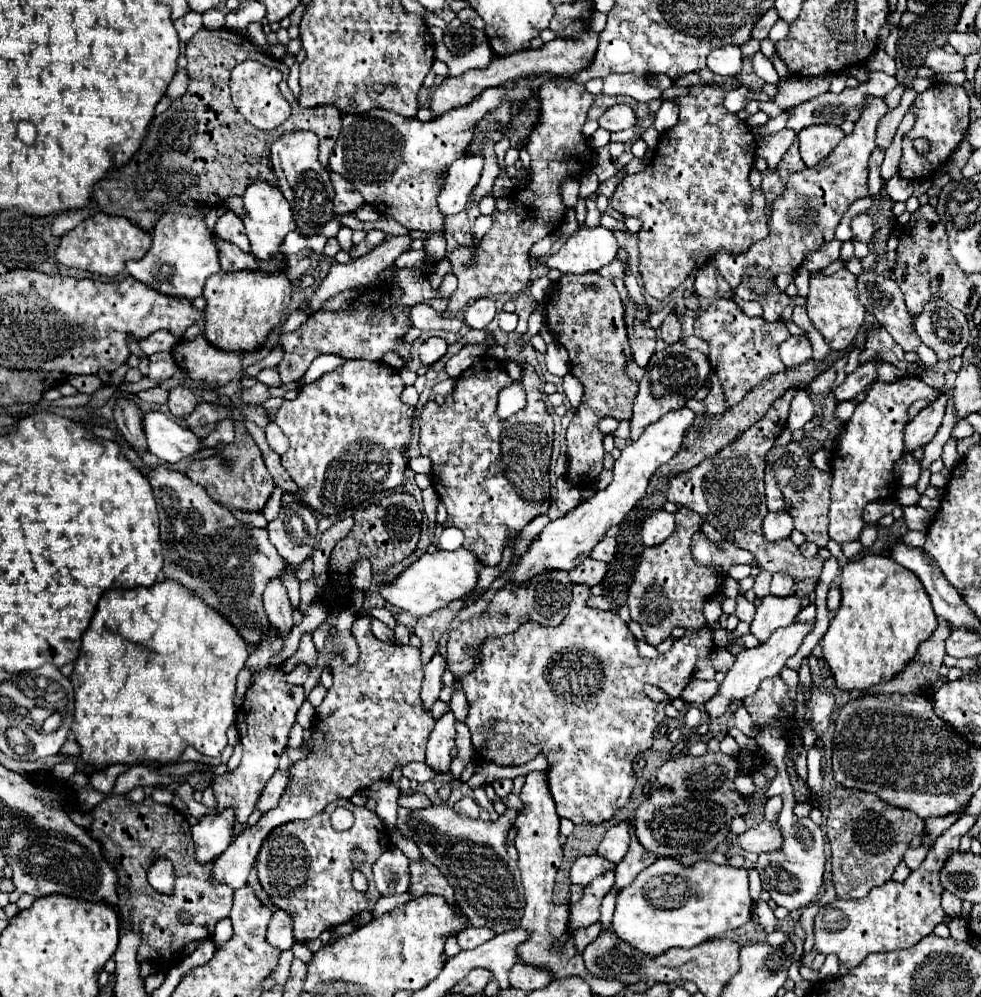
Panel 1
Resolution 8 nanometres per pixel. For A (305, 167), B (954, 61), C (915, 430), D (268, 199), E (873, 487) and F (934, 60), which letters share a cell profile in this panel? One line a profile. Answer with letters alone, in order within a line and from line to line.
A
B F
C
D
E

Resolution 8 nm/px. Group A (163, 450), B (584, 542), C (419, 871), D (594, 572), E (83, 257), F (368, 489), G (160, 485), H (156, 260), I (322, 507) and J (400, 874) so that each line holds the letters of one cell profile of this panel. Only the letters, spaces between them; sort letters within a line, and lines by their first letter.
A
B
C
D
E
F I
G
H
J

